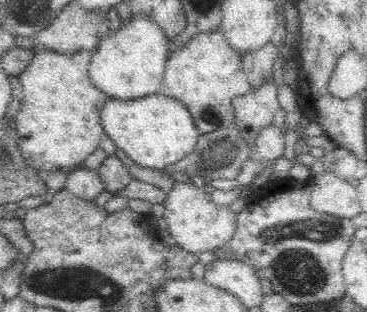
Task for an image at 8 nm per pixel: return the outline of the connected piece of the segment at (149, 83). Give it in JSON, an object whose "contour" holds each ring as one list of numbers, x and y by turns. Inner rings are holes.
{"contour":[[131,17,116,31,107,31,91,53,90,79,107,98,131,100,155,94,163,80,169,37,153,19]]}

